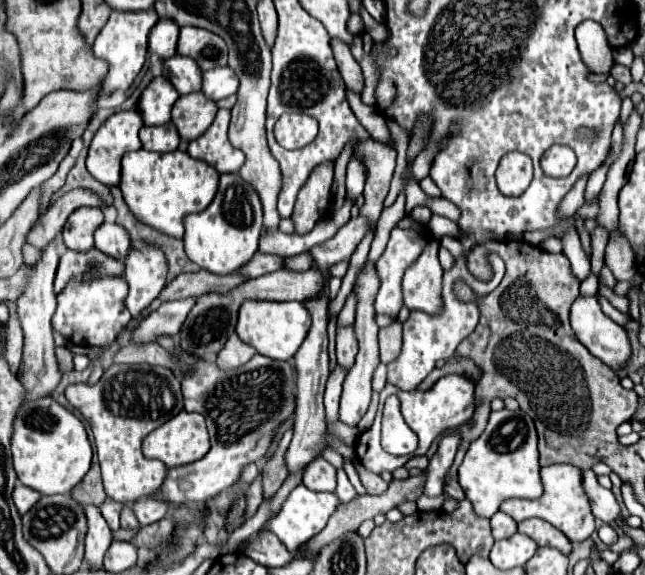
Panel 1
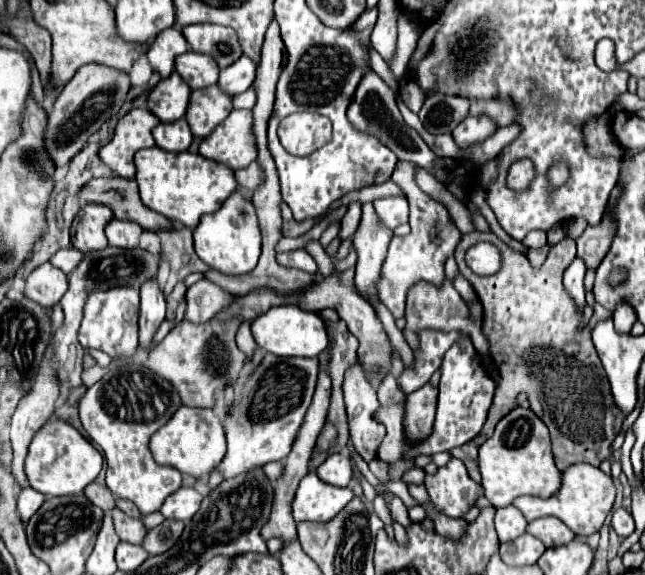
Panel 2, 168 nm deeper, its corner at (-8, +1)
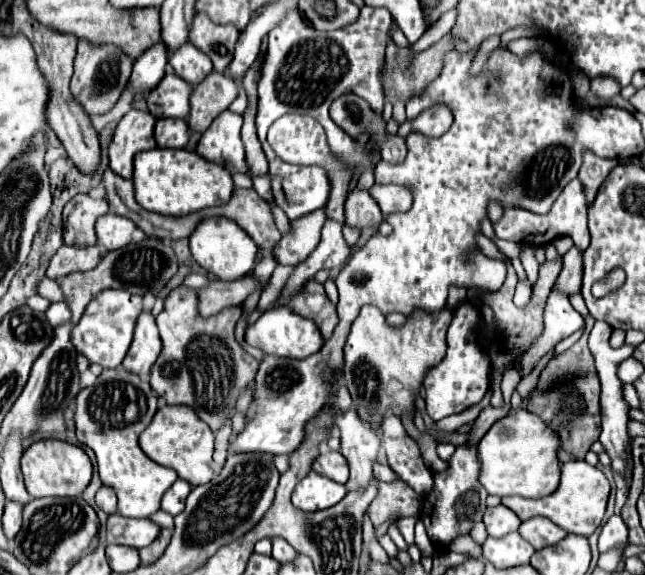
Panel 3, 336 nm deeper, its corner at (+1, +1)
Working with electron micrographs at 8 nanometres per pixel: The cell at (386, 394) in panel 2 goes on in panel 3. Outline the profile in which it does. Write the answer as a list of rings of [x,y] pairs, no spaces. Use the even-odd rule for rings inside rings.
[[[389,410],[381,418],[381,432],[389,466],[419,496],[425,496],[425,492],[429,492],[429,488],[433,486],[433,472],[423,464],[421,452],[417,444],[407,436],[401,418]]]

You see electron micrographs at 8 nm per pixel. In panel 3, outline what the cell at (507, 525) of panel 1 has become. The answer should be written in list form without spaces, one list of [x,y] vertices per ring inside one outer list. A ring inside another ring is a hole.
[[[499,504],[495,508],[487,508],[485,516],[483,516],[483,522],[487,526],[489,536],[493,536],[493,538],[501,538],[509,532],[515,532],[521,524],[517,514],[513,510],[509,510],[507,506],[503,506],[503,504]]]

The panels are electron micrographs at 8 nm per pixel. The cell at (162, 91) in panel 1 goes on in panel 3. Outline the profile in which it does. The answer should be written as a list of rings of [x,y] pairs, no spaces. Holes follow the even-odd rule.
[[[167,72],[165,78],[147,94],[149,112],[155,118],[185,118],[189,114],[189,92],[193,88],[185,84],[177,74]]]

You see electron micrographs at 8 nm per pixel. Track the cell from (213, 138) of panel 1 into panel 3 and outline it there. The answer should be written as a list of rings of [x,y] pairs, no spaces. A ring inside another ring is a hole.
[[[225,110],[221,112],[213,124],[207,128],[207,132],[201,136],[199,144],[197,144],[197,154],[209,162],[217,162],[221,164],[227,172],[247,172],[247,164],[245,164],[245,150],[243,150],[243,144],[241,144],[241,136],[239,136],[239,130],[241,130],[241,124],[243,124],[243,116],[231,112],[231,110]]]

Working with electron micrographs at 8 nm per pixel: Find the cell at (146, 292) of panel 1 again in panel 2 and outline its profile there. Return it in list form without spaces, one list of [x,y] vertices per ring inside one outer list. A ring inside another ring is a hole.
[[[148,280],[146,284],[142,284],[140,298],[140,346],[150,350],[152,338],[166,318],[166,300],[158,290],[156,280]]]

